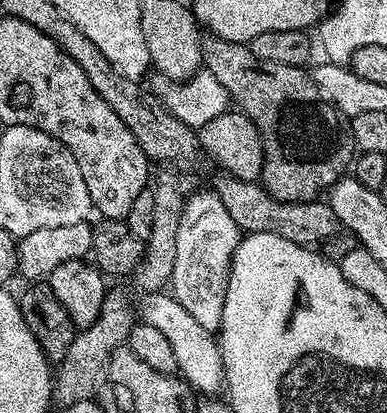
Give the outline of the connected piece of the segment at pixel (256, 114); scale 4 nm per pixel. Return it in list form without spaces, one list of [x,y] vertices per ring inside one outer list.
[[[215,36],[205,37],[200,47],[204,57],[203,69],[211,72],[218,84],[226,88],[231,101],[240,113],[245,114],[256,125],[262,136],[264,163],[259,181],[269,194],[284,202],[311,202],[323,195],[337,180],[345,177],[347,170],[344,169],[347,166],[349,169],[354,162],[352,131],[340,111],[320,95],[307,69],[290,64],[270,64],[270,60],[258,60],[258,56],[254,56],[254,52],[250,52],[245,43],[222,40]]]

